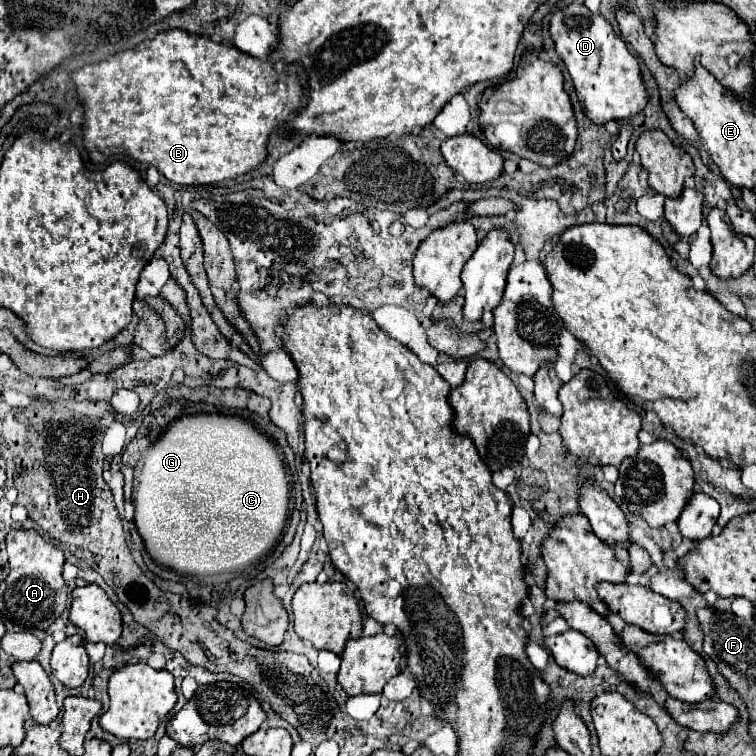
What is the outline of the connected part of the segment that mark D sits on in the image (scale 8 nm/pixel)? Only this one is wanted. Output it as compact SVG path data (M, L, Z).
M570 3L552 15L550 35L556 53L572 77L582 109L592 123L604 125L612 119L628 119L644 109L648 95L638 61L600 13L592 13L580 3Z

